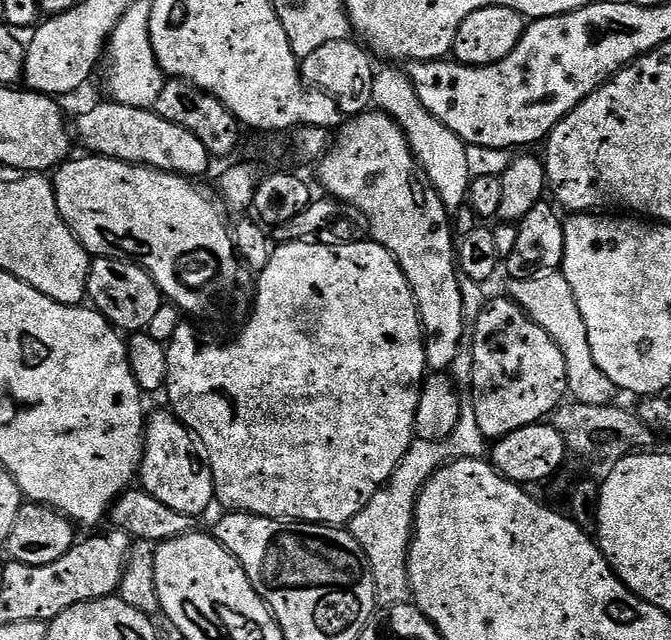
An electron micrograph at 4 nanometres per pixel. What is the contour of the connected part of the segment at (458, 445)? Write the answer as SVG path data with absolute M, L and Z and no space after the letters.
M471 347L460 349L458 358L454 358L450 375L456 382L456 391L460 394L460 417L458 426L450 438L438 442L426 442L415 439L402 462L394 470L387 484L366 502L350 525L353 538L362 546L370 562L370 570L376 587L376 599L381 605L403 604L412 595L412 586L408 577L408 548L412 544L412 531L416 527L416 500L422 489L427 486L433 474L453 460L480 458L485 455L486 441L482 429L478 427L478 414L474 414L474 394L472 393L472 375L474 358Z

